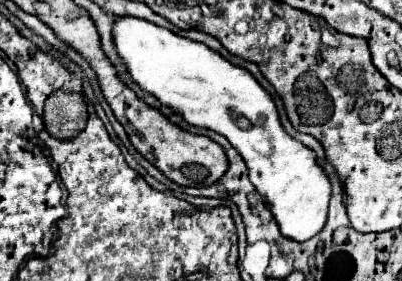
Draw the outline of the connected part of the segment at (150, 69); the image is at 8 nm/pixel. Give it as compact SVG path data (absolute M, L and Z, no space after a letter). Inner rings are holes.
M117 18L113 36L131 78L145 92L155 94L165 106L177 110L191 126L209 128L225 136L243 156L253 186L267 200L265 204L285 238L305 242L323 230L331 200L331 180L319 166L315 152L285 132L271 94L249 70L231 64L201 42L177 36L147 20ZM237 118L245 118L249 128L241 128Z

